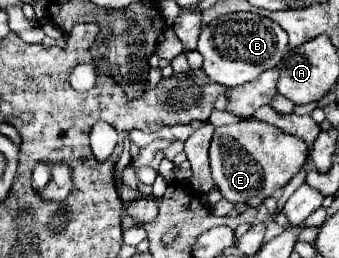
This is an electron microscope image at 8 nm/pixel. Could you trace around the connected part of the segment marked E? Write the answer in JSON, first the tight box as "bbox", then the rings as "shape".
{"bbox":[210,119,308,207],"shape":[[[248,119],[224,129],[216,129],[210,145],[212,177],[230,203],[242,203],[250,207],[262,205],[274,191],[282,189],[306,163],[308,145],[302,139],[280,131],[276,125]]]}

